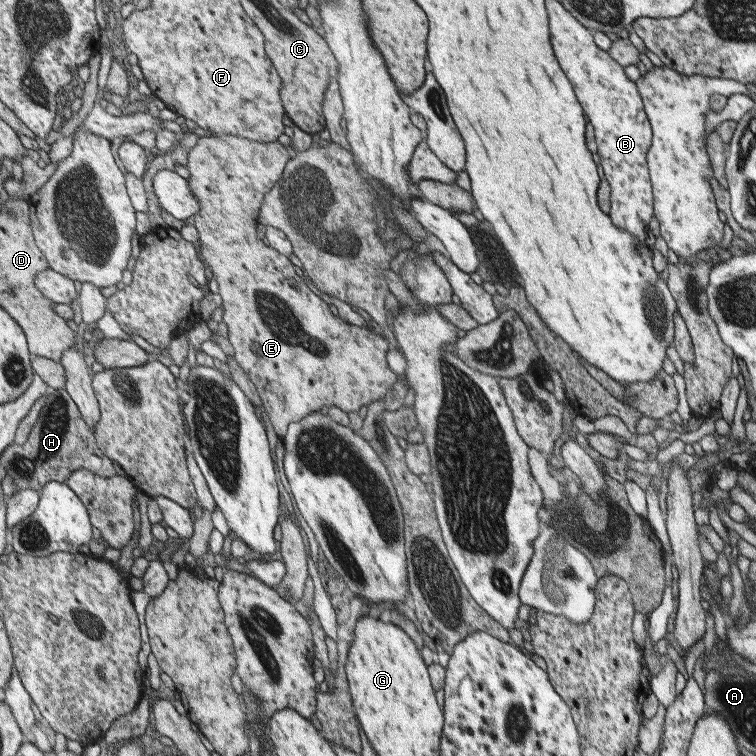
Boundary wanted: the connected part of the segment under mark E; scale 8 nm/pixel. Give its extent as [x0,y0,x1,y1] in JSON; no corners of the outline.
[184,134,395,439]

